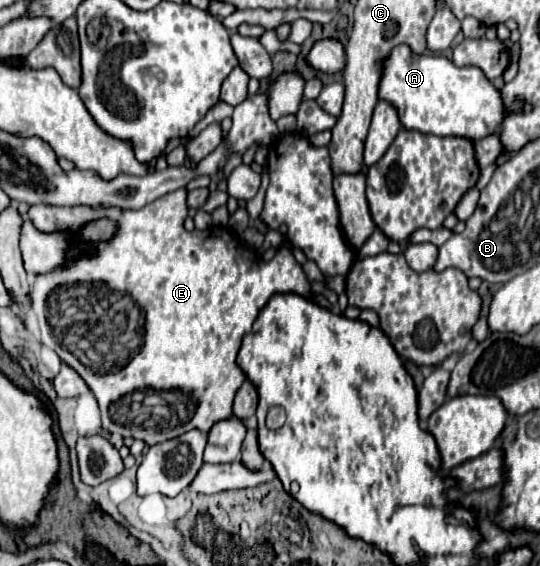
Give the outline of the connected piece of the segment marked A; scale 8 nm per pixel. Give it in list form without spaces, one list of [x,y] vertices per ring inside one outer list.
[[[395,47],[387,59],[387,67],[383,69],[383,83],[379,83],[379,99],[385,99],[397,107],[401,125],[405,129],[431,133],[437,137],[463,137],[473,143],[489,135],[499,135],[501,123],[509,115],[509,111],[503,107],[501,89],[497,89],[479,67],[457,67],[443,55],[415,57],[409,47]]]

